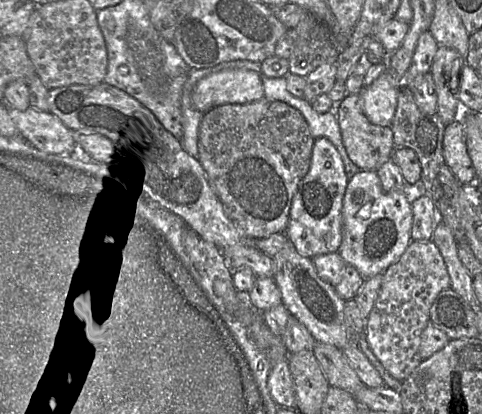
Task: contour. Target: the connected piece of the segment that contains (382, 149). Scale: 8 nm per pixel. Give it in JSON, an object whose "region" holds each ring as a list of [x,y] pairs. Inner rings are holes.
{"region":[[[348,94],[340,103],[337,103],[334,110],[347,154],[357,167],[362,170],[376,171],[392,158],[395,150],[393,130],[391,126],[376,125],[368,120],[360,94]]]}

